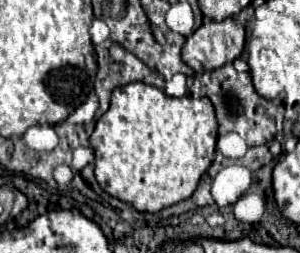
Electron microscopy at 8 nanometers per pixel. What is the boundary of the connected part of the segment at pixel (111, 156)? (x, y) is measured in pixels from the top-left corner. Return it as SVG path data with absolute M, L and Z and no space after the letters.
M129 83L113 89L109 111L97 121L89 141L95 151L95 177L99 185L113 197L133 205L137 211L157 213L183 199L197 189L201 175L209 169L215 155L218 122L213 103L207 97L193 99L189 95L177 99L147 83Z

